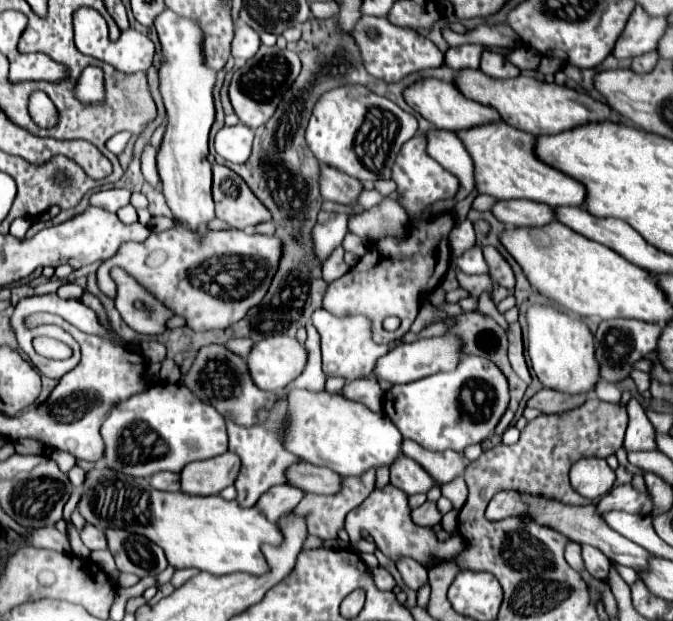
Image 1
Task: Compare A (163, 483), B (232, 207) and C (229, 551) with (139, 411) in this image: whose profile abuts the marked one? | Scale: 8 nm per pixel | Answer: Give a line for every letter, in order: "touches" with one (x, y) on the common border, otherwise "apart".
A: touches (165, 471)
B: apart
C: touches (121, 473)

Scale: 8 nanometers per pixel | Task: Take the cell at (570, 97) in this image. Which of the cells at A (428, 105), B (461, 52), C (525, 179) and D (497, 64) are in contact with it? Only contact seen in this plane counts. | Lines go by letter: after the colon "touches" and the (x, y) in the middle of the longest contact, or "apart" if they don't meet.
A: touches (478, 102)
B: touches (468, 68)
C: touches (518, 128)
D: touches (497, 78)

